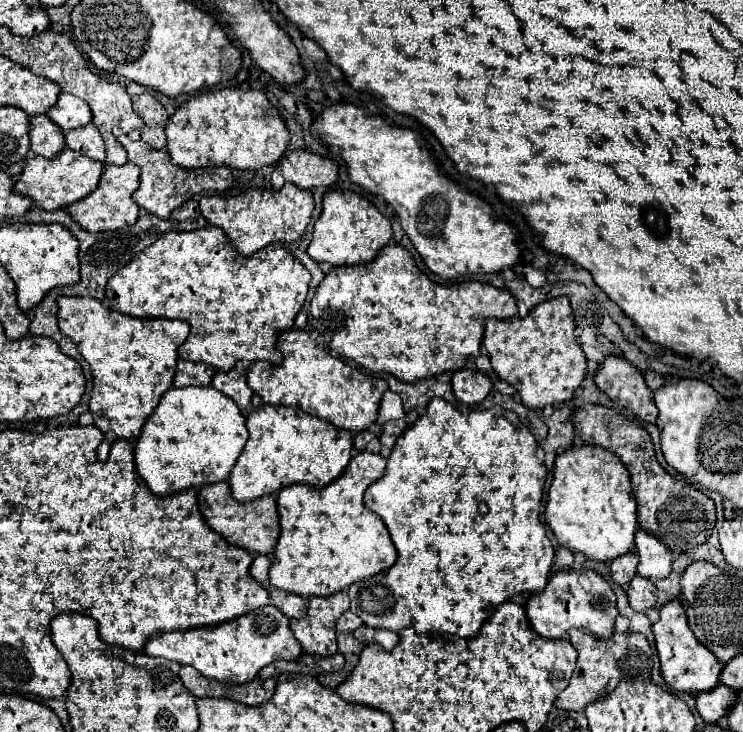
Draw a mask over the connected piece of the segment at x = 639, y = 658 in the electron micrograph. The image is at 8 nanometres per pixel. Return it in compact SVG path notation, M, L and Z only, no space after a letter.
M570 629L568 641L578 651L578 663L566 691L556 699L556 707L560 709L582 711L588 703L606 697L622 681L650 681L654 651L640 633L614 633L610 639L598 639L578 629Z

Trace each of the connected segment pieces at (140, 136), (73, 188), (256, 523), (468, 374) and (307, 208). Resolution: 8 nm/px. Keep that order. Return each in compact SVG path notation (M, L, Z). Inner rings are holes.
M144 93L134 101L134 111L142 117L144 127L140 131L132 131L130 139L134 141L144 141L152 149L164 149L166 147L166 135L164 127L168 121L168 113L162 107L162 103L152 97L150 93Z
M64 149L54 159L44 159L44 157L28 159L20 179L14 185L14 191L18 195L30 197L40 209L54 211L54 209L68 207L70 203L76 203L86 195L90 195L98 187L98 179L102 171L104 171L104 165L100 161L88 159L84 155L76 155L76 151L72 149Z
M226 481L204 485L198 491L198 507L200 513L204 515L206 523L224 535L232 545L244 547L248 553L260 553L260 555L272 555L278 535L280 535L280 525L278 525L278 511L276 511L276 499L272 495L264 495L260 499L254 499L252 503L238 503L230 495L230 487Z
M466 367L466 369L460 369L454 373L452 389L454 389L456 399L460 399L466 405L474 405L488 397L492 383L480 369Z
M288 183L280 191L276 191L276 189L250 189L240 195L206 195L200 199L200 211L210 225L220 227L228 235L228 239L232 241L232 245L236 247L236 251L240 255L252 255L272 241L282 241L282 243L298 241L304 235L306 225L310 223L310 217L314 211L314 201L312 201L310 191L302 191L296 185Z

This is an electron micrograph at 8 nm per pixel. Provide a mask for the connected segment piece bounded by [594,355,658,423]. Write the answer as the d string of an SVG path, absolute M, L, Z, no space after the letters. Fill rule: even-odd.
M606 355L604 363L600 365L600 369L594 373L594 383L600 391L604 391L618 407L622 409L630 409L638 419L648 421L648 423L656 423L658 419L658 409L654 405L654 393L646 387L642 371L638 371L630 361L618 357L618 355Z

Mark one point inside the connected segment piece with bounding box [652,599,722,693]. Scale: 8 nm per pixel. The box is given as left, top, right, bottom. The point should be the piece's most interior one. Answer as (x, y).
(687, 666)

